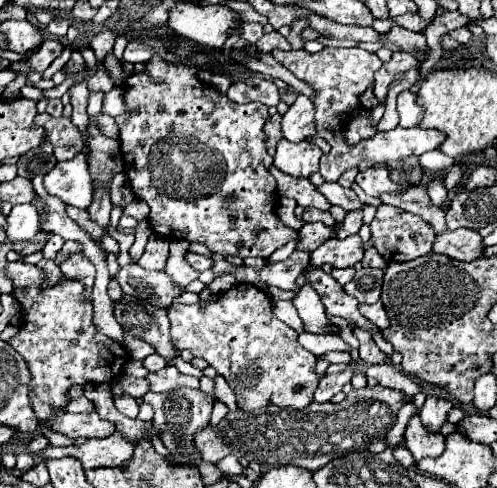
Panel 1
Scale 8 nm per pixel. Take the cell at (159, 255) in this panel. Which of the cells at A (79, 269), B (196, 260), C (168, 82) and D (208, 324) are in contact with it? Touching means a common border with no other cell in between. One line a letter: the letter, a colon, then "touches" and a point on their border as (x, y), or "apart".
A: apart
B: apart
C: touches (161, 236)
D: apart

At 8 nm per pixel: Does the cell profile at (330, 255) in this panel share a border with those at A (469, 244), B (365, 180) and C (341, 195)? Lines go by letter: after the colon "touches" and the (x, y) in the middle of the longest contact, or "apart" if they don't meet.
A: apart
B: apart
C: apart

